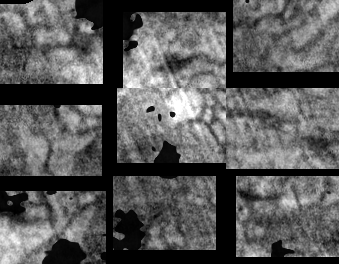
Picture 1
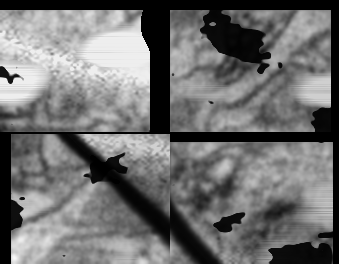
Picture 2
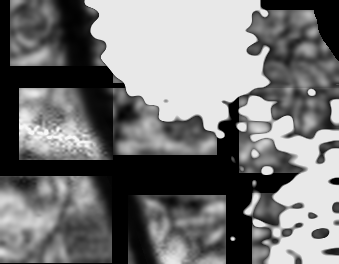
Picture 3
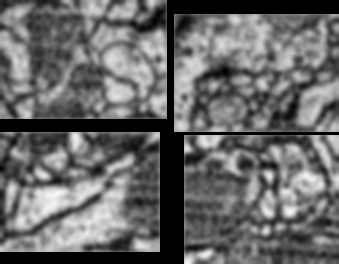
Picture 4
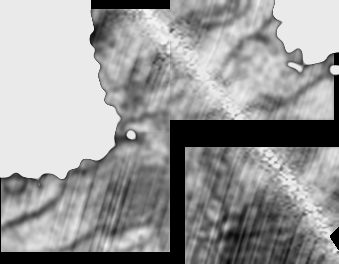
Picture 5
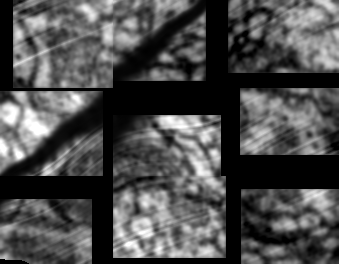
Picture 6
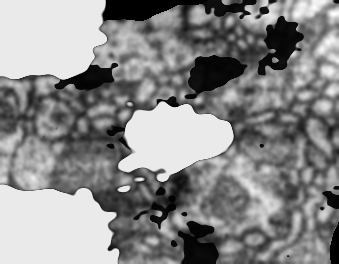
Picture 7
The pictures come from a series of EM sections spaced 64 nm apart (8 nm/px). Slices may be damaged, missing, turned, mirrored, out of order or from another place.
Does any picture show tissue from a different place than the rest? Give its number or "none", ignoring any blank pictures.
none

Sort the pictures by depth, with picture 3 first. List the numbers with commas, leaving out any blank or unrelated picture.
3, 7, 6, 1, 2, 4, 5

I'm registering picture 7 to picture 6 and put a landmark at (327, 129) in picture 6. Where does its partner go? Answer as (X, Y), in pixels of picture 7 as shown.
(263, 178)

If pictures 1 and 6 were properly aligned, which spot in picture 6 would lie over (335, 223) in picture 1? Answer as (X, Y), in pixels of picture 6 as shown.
(332, 251)

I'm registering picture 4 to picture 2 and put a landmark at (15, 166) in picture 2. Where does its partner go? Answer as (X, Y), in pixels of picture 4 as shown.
(42, 162)

